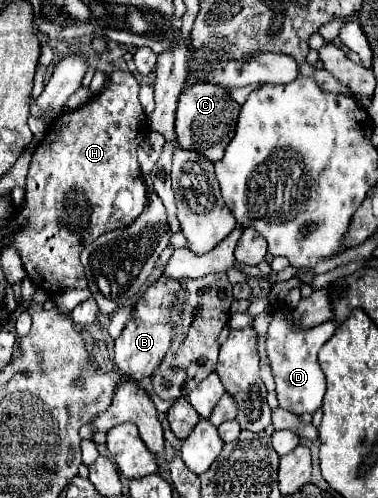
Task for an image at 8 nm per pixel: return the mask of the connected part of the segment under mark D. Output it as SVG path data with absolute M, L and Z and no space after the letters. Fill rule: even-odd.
M275 307L265 345L267 345L267 355L271 359L271 369L273 369L273 379L277 385L277 399L281 409L291 411L295 415L301 415L301 413L313 415L321 407L321 401L325 395L325 375L319 367L317 353L329 341L335 329L337 329L335 321L327 321L311 329L301 329L293 323L291 309Z

